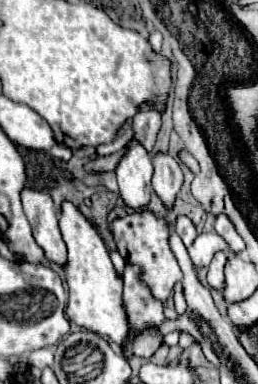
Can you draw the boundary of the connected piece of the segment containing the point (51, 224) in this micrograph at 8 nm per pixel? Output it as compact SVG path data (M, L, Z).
M23 189L21 201L25 215L33 227L33 237L39 243L39 247L43 247L45 257L63 265L67 249L57 227L57 211L51 197L43 191Z

